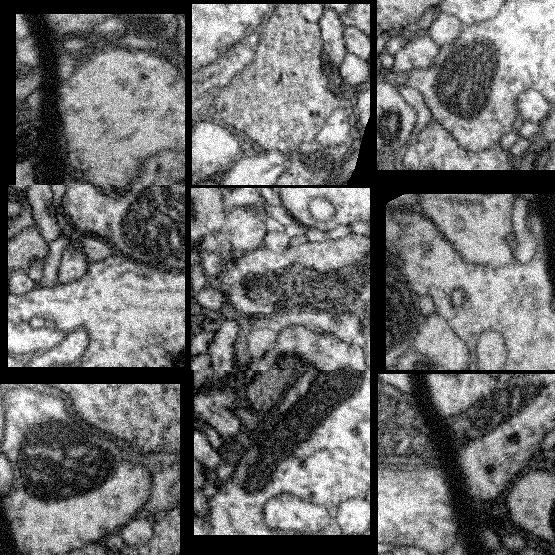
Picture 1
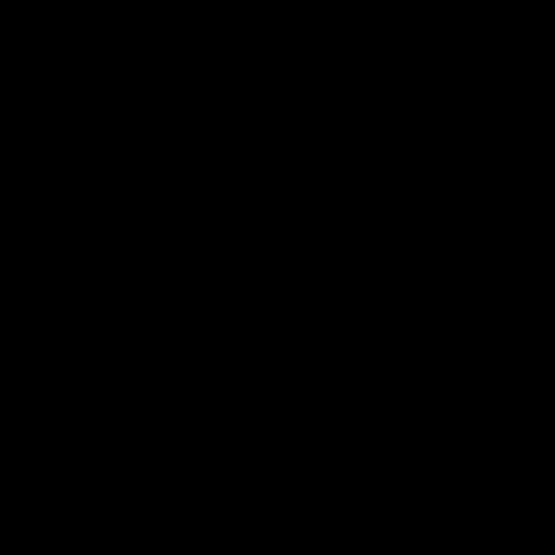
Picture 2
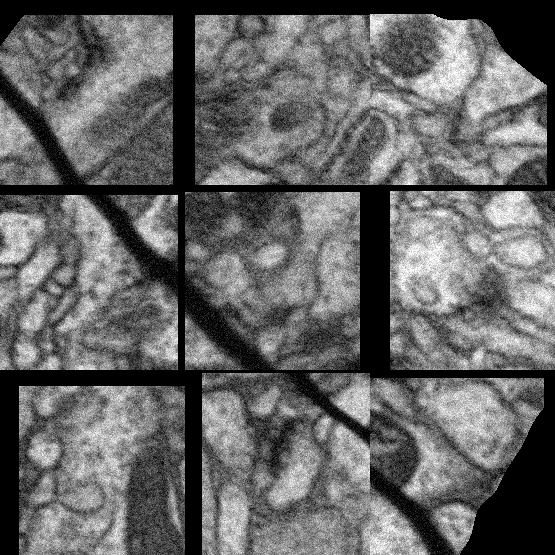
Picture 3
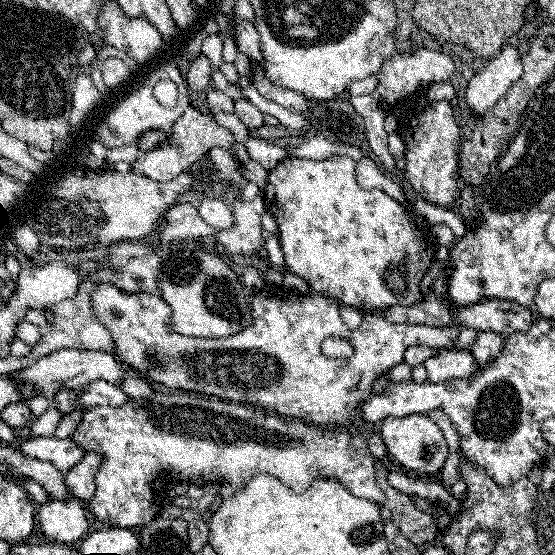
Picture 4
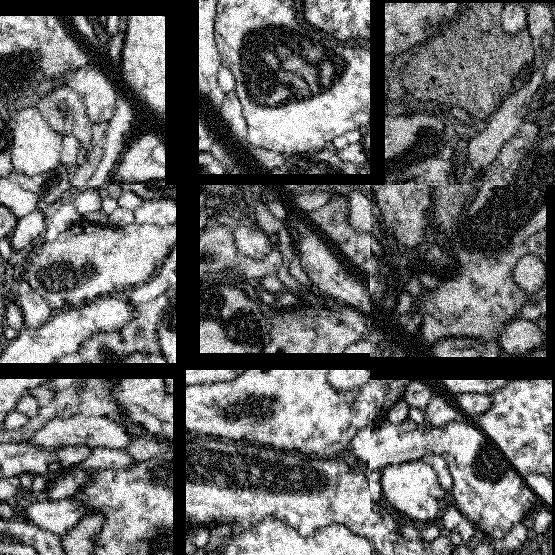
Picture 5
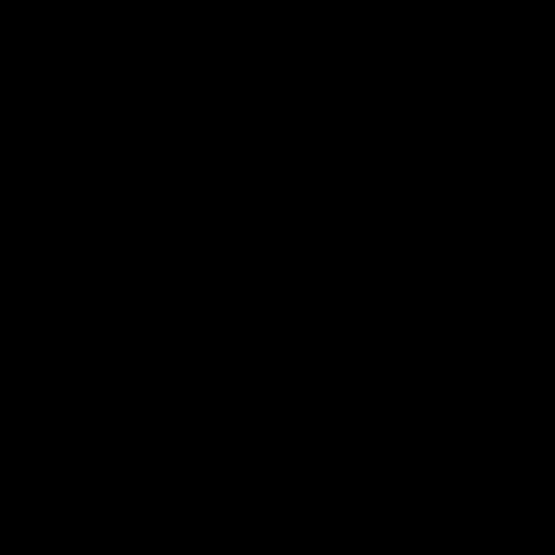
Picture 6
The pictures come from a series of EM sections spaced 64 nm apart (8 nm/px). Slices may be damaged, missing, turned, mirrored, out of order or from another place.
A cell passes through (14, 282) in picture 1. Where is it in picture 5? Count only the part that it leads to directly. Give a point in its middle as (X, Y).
(0, 490)

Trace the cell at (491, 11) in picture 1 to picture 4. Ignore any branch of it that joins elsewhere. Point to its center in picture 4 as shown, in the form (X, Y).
(504, 317)

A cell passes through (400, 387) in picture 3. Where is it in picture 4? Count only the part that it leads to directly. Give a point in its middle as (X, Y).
(247, 40)

